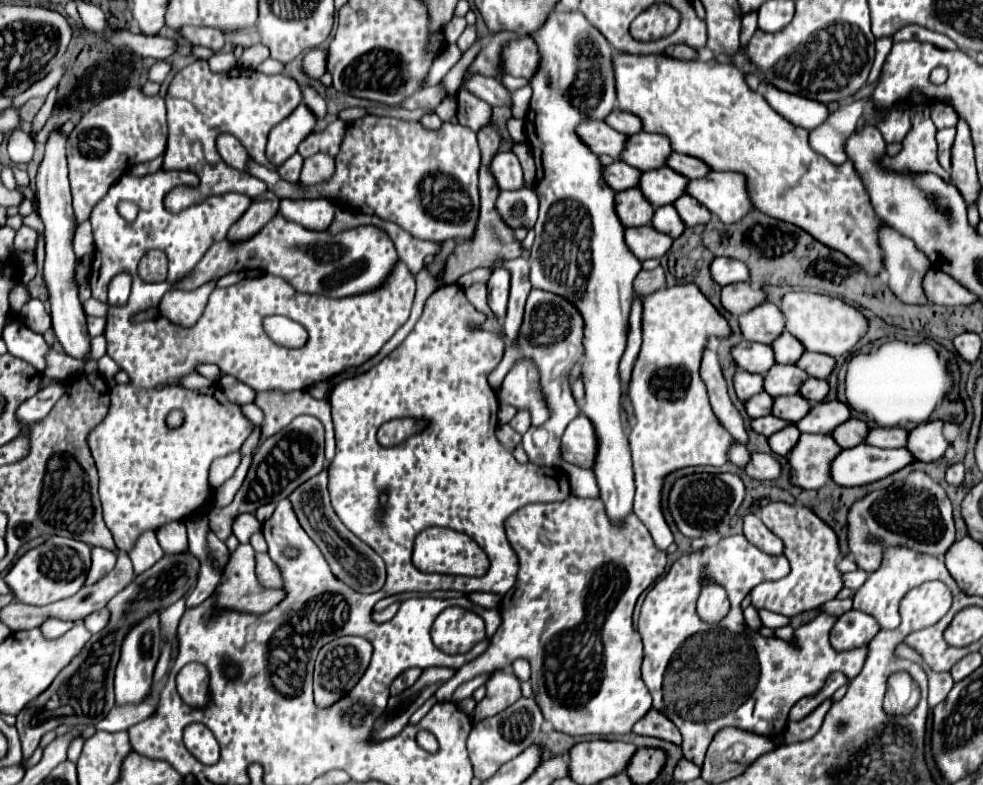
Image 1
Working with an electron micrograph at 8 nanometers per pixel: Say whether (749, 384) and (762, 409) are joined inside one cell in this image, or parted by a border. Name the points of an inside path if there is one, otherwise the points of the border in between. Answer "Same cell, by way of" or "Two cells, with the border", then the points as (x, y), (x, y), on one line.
Two cells, with the border (745, 402), (745, 400), (750, 399), (750, 397), (758, 395), (758, 393), (764, 392)

